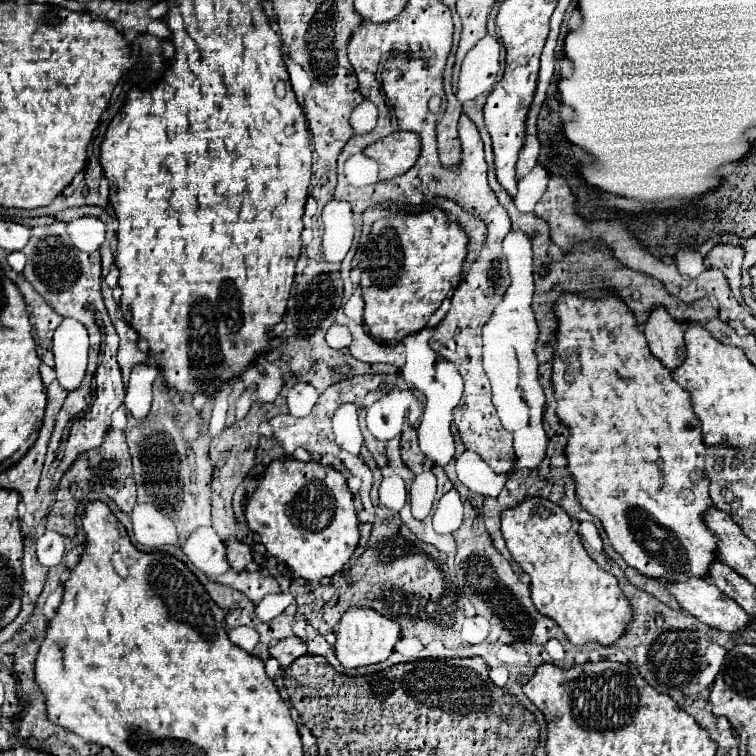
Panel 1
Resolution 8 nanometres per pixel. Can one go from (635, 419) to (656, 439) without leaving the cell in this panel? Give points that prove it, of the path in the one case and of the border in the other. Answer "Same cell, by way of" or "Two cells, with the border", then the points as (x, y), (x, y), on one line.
Same cell, by way of (638, 434)

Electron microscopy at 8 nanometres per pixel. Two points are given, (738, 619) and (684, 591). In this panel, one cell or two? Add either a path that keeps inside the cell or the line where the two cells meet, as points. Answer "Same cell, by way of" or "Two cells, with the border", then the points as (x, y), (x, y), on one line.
Same cell, by way of (725, 619), (712, 608)

